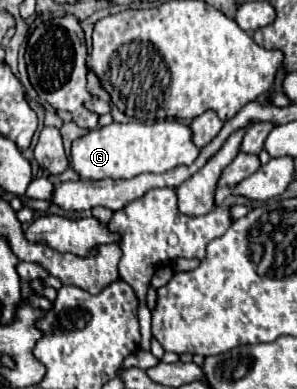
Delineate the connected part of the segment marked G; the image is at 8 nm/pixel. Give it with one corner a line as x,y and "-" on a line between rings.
175,118
143,122
132,120
128,124
103,126
87,132
71,146
71,166
81,178
101,180
101,178
133,178
143,172
163,174
177,166
191,166
199,156
199,148
193,144
193,132
189,126

